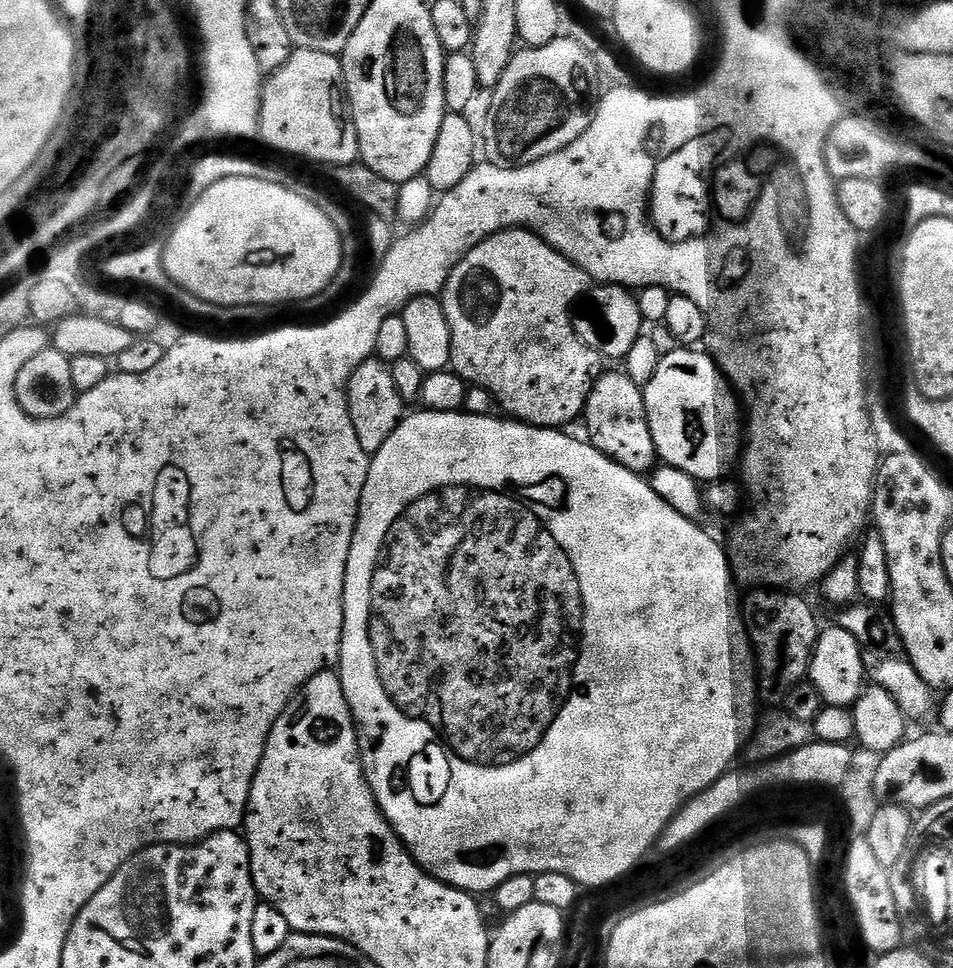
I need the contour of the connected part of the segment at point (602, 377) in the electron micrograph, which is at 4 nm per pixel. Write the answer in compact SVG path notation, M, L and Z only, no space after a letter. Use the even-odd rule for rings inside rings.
M604 370L596 377L584 407L582 424L588 427L588 443L618 462L618 466L626 466L626 470L641 474L651 473L657 467L658 457L650 434L650 422L646 418L643 387L634 383L623 370Z

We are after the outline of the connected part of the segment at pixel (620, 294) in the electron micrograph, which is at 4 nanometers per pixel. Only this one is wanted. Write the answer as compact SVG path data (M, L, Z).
M593 283L572 304L572 325L582 342L590 346L605 361L623 361L626 354L630 354L634 342L642 335L646 321L639 310L637 297L629 289L619 284Z

